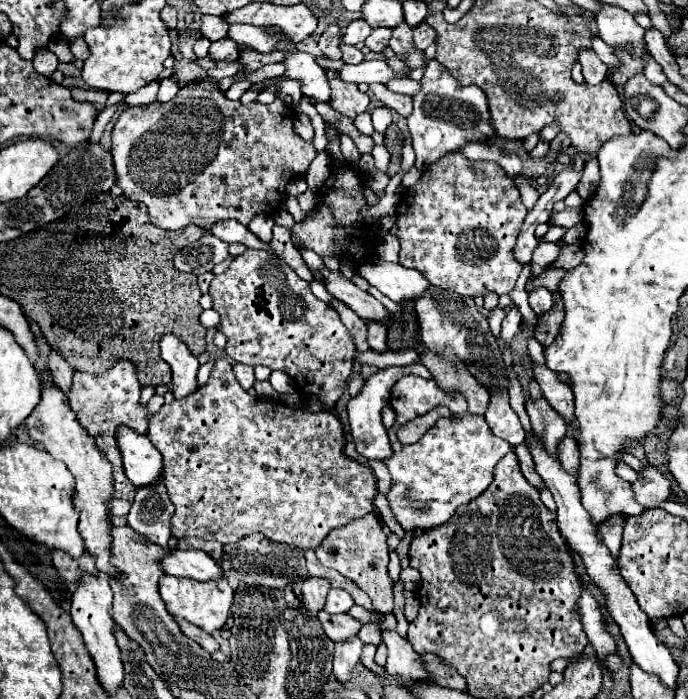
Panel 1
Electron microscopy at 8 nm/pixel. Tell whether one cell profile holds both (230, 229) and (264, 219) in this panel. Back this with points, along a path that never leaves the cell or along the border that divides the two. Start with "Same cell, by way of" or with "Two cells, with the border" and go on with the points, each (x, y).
Two cells, with the border (247, 226), (256, 237), (269, 243)

